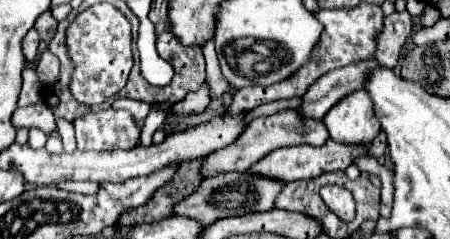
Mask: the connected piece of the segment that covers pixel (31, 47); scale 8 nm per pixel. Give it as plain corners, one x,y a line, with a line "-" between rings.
31,28
31,30
27,32
27,36
23,38
23,54
25,54
25,60
27,60
27,64
33,64
33,62
37,60
39,44
41,44
41,40
39,40
39,34
35,34
35,30

